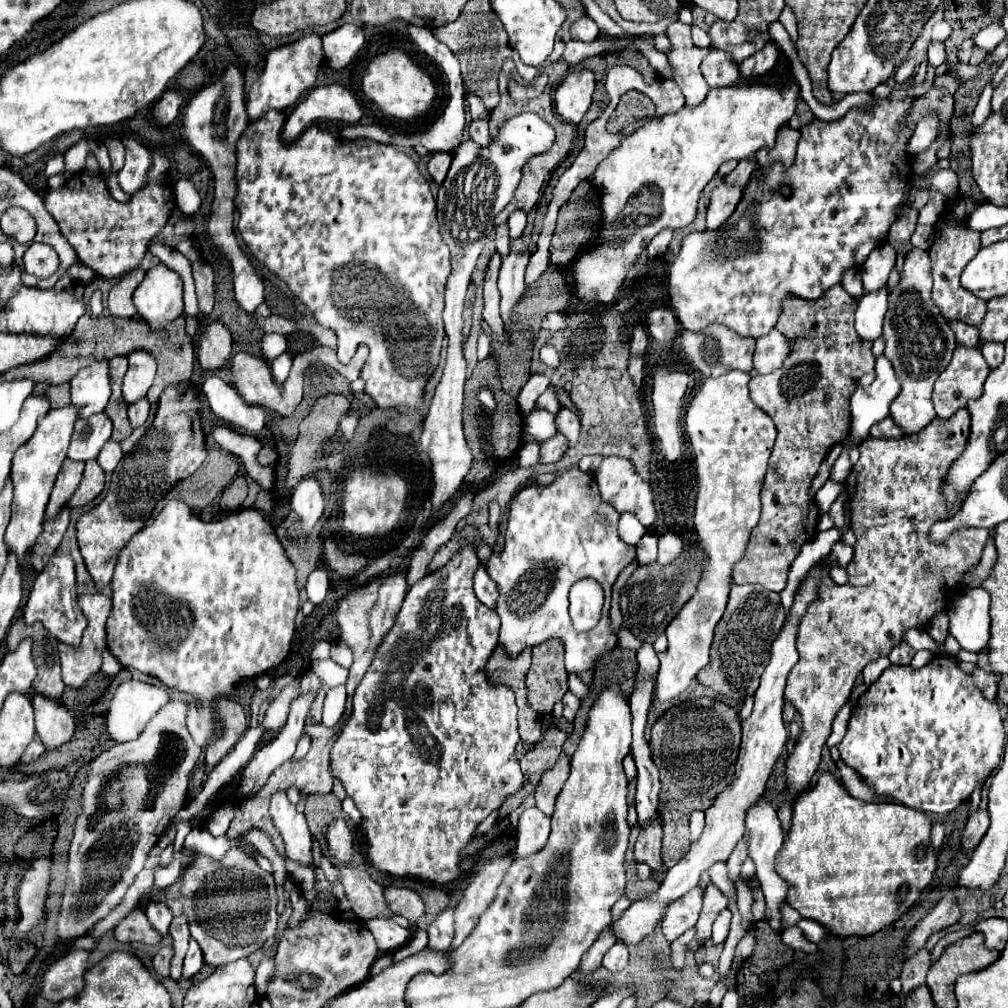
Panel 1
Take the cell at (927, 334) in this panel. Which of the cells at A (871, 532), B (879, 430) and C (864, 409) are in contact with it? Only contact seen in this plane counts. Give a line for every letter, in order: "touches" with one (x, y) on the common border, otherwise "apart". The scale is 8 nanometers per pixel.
A: touches (922, 428)
B: touches (897, 425)
C: touches (897, 378)

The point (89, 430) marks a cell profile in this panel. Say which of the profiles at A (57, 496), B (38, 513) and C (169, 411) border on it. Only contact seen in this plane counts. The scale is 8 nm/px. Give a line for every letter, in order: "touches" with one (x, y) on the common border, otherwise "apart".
A: touches (76, 459)
B: touches (71, 437)
C: apart

